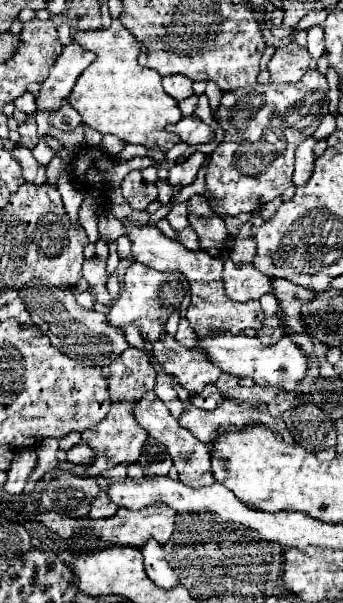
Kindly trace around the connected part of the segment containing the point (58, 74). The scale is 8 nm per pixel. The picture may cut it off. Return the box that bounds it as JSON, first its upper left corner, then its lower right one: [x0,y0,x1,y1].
[35,42,95,112]

